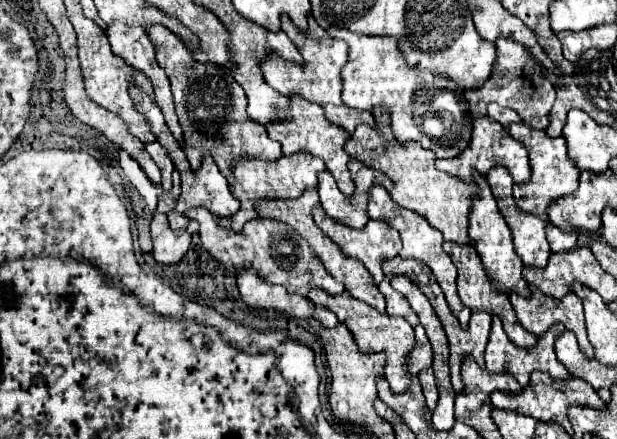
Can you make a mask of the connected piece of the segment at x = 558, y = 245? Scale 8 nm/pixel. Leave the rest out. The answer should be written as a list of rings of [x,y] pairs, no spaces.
[[[548,224],[546,238],[550,242],[552,252],[566,252],[566,250],[572,250],[576,246],[578,232],[560,232],[560,228],[556,228],[554,224]]]

